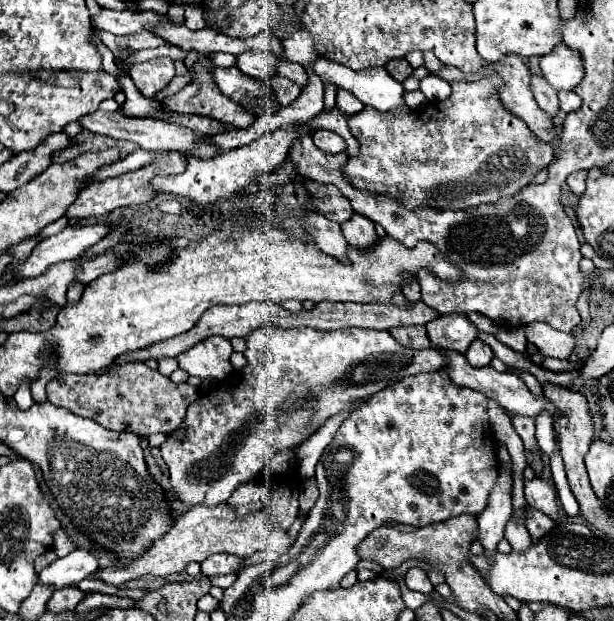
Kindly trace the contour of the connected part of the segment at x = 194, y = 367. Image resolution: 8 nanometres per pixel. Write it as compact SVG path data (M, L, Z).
M209 336L199 344L191 346L187 352L175 356L179 368L189 376L197 378L225 378L231 374L229 356L233 354L231 342L223 336Z

